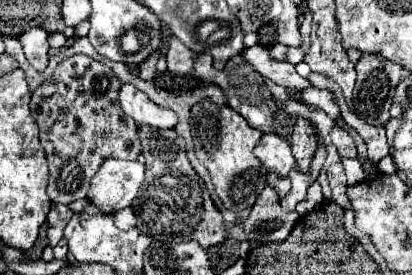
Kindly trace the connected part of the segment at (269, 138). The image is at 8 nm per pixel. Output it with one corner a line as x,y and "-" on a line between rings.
272,132
262,134
258,146
254,148
254,154
268,170
278,172
280,176
286,176
292,170
292,166
296,164
292,150
290,150
290,144

